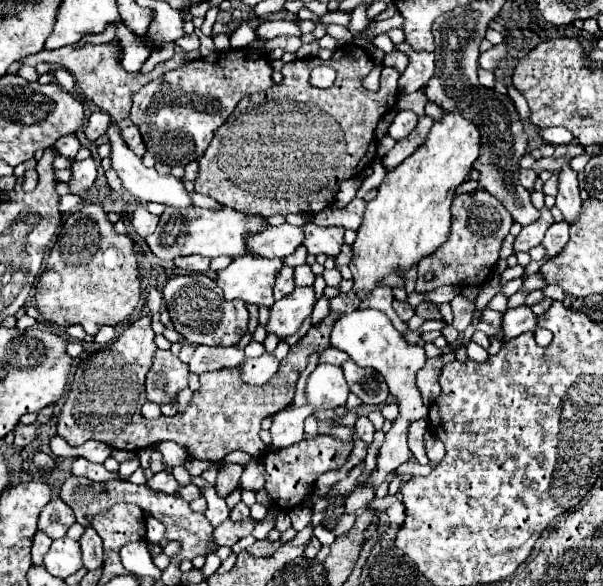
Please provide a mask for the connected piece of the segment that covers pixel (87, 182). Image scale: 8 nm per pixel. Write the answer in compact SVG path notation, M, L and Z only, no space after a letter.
M90 156L82 162L72 164L72 180L70 180L70 192L80 194L82 190L90 188L92 182L96 180L96 160Z

